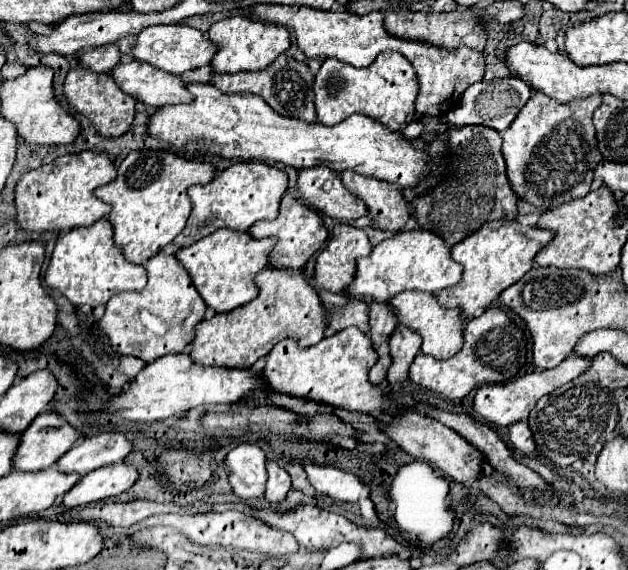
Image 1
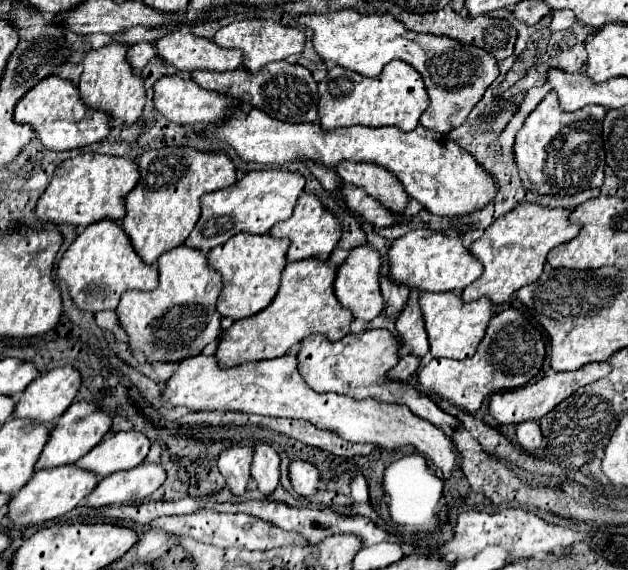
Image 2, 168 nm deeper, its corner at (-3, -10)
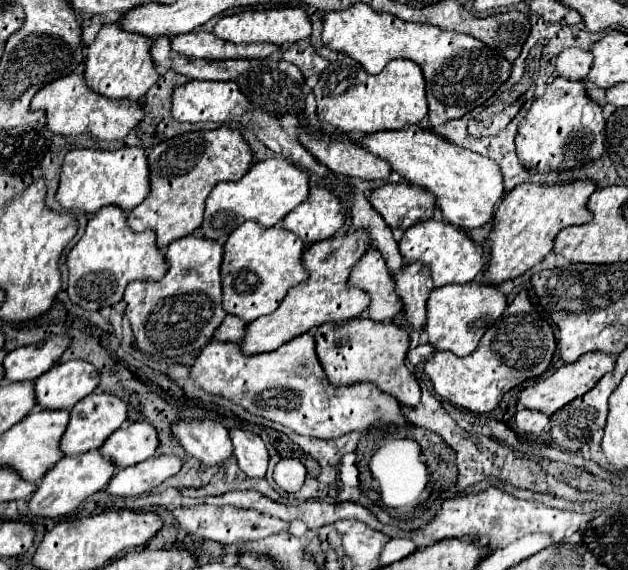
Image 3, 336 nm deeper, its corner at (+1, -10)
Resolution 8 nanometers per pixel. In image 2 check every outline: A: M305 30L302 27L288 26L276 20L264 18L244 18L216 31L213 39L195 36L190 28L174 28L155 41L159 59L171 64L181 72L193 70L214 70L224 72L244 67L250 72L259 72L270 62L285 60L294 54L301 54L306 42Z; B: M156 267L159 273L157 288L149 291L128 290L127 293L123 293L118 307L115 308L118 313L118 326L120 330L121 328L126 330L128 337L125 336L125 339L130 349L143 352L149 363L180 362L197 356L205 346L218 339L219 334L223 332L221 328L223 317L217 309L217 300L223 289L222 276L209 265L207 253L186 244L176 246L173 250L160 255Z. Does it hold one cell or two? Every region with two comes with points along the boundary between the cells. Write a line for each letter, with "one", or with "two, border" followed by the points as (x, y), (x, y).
A: two, border (213, 38), (221, 47), (238, 48), (243, 55), (243, 66)
B: one

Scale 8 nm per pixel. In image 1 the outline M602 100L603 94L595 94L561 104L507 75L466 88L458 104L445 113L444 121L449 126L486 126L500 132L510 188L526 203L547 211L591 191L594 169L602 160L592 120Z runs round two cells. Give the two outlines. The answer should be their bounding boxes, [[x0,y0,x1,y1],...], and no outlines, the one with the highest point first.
[[444,75,532,134],[502,91,603,211]]

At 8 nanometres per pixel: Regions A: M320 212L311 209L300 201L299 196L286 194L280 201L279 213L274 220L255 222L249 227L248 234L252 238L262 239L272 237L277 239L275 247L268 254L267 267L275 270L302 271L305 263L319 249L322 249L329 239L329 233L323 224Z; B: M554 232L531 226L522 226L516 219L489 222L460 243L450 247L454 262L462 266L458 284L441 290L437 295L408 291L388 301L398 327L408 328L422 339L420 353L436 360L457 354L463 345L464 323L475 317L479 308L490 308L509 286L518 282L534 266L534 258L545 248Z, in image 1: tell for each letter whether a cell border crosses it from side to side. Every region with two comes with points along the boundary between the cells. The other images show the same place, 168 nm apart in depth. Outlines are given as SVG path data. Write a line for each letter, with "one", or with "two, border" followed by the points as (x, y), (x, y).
A: one
B: two, border (436, 295), (436, 301), (442, 307), (455, 310), (464, 322)

